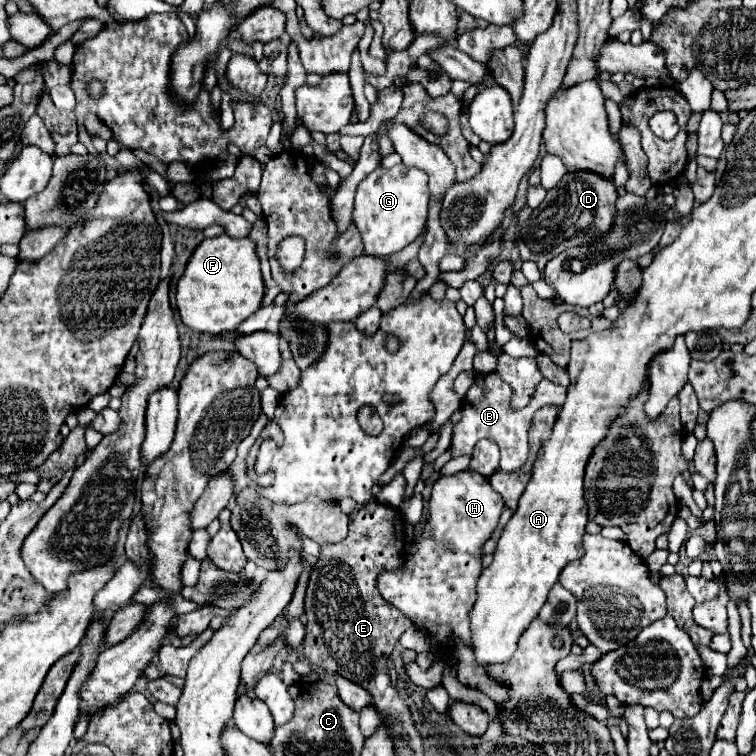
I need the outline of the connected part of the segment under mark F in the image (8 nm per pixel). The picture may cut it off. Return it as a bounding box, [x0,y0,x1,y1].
[177,234,265,334]

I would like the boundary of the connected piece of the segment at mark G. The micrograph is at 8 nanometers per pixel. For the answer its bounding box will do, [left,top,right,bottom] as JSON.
[353,164,427,258]

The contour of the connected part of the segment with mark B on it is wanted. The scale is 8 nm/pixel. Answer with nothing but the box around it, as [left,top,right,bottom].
[451,374,567,472]

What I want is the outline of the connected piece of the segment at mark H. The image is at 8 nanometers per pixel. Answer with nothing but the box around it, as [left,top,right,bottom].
[377,470,503,646]

